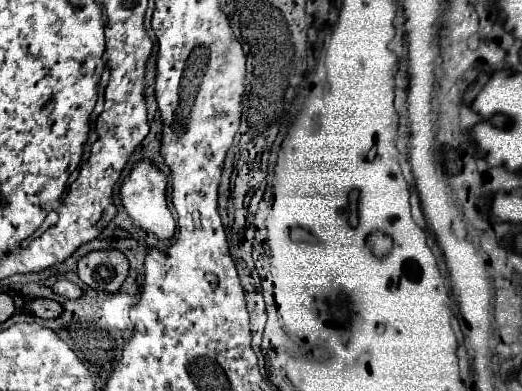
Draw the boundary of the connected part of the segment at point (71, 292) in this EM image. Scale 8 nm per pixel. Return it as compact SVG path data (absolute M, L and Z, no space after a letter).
M63 279L63 281L57 281L53 285L53 293L61 295L61 297L67 297L67 299L77 299L81 295L81 287Z

